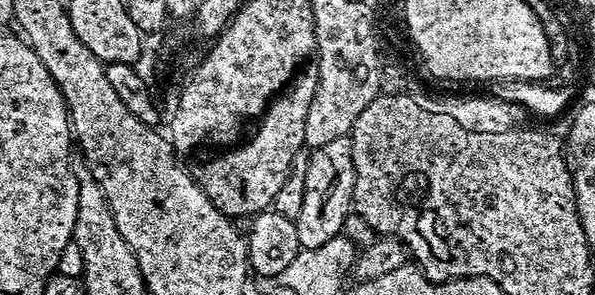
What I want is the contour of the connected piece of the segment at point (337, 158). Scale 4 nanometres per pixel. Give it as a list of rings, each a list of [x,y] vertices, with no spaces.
[[[350,137],[329,140],[324,147],[310,151],[311,159],[305,162],[305,190],[301,214],[294,220],[297,228],[297,240],[303,250],[316,250],[329,240],[344,233],[347,213],[353,210],[355,196],[355,165],[351,151]]]

